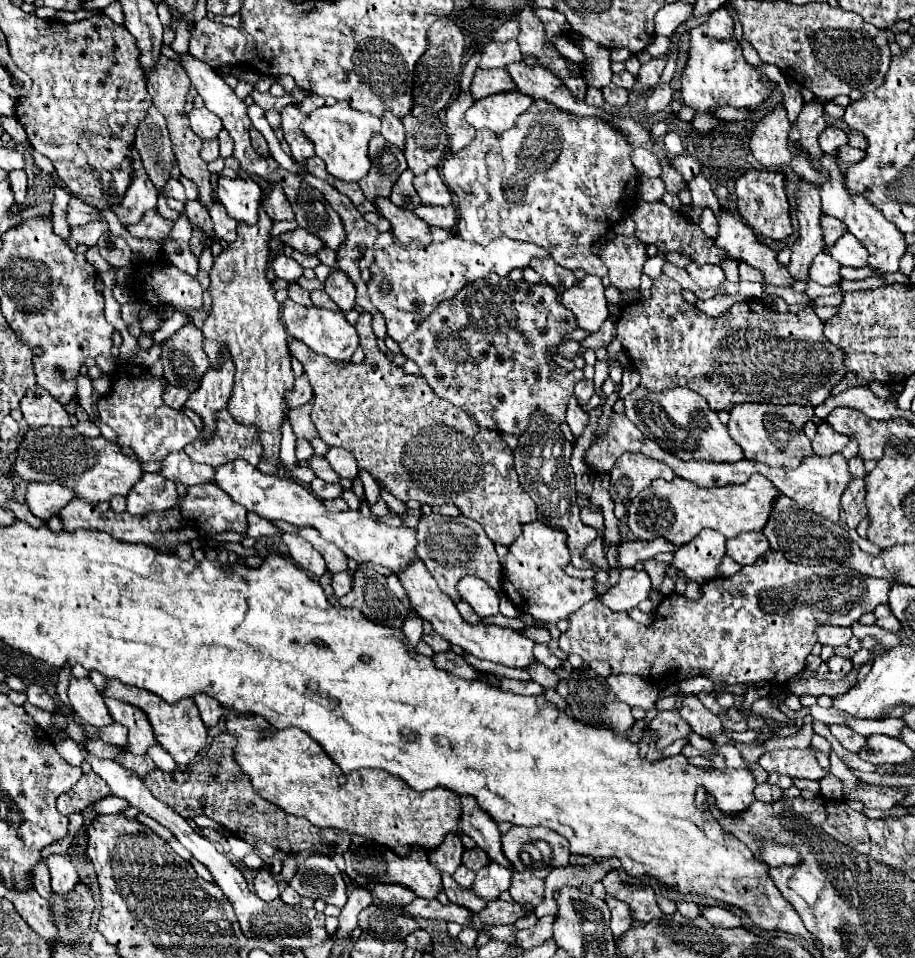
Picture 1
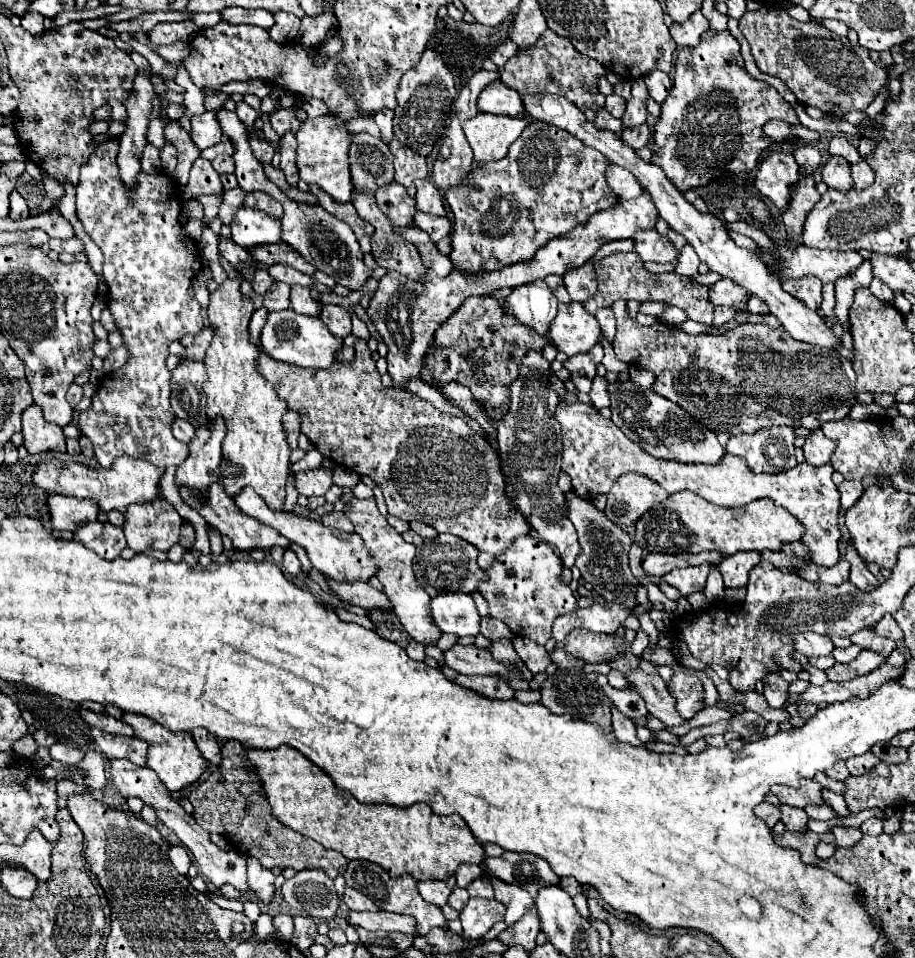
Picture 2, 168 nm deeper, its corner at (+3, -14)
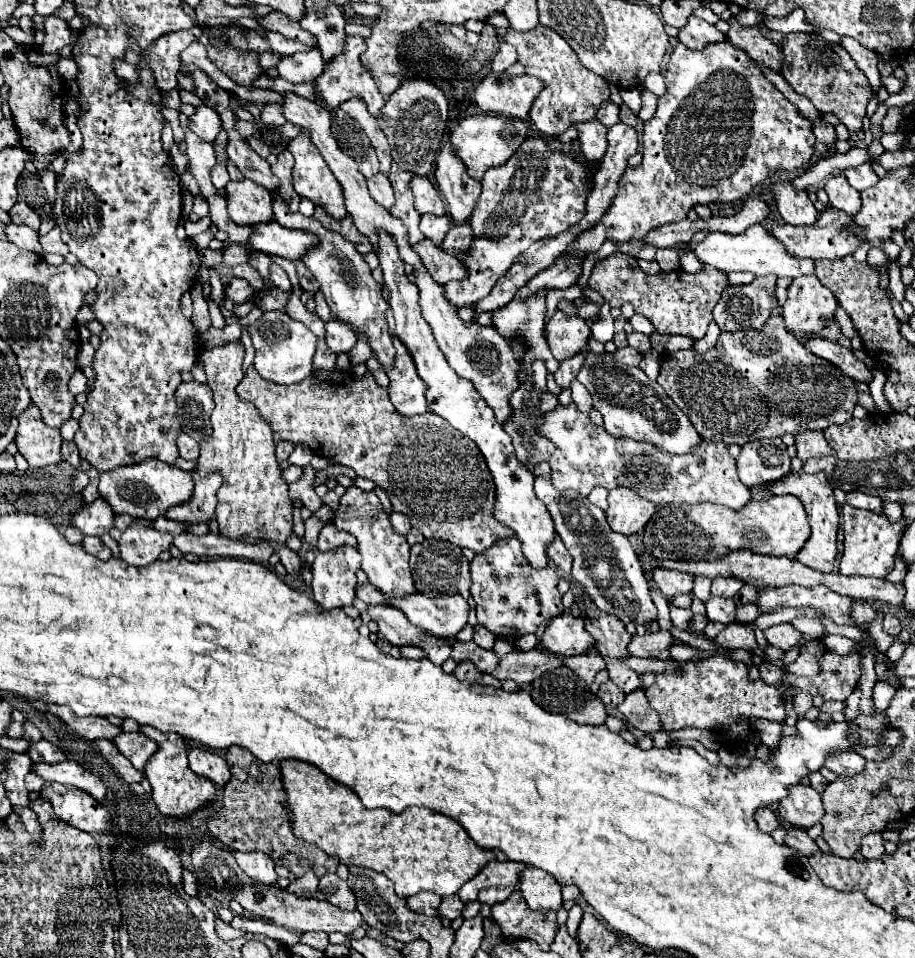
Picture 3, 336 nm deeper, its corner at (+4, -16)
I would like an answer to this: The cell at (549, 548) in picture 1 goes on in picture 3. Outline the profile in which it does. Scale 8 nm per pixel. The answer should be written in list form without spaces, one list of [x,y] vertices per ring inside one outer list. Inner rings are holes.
[[[515,536],[497,540],[485,552],[475,554],[469,568],[473,580],[471,596],[477,602],[477,622],[499,638],[519,638],[531,634],[539,628],[539,624],[563,612],[561,594],[557,590],[559,574],[551,566],[533,570],[527,560],[523,560],[521,544]]]

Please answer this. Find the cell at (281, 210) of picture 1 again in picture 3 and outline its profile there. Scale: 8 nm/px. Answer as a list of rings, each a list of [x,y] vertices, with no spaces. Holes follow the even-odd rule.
[[[245,178],[239,182],[229,182],[225,186],[225,194],[227,214],[235,224],[249,226],[269,222],[273,218],[271,196],[267,188]]]

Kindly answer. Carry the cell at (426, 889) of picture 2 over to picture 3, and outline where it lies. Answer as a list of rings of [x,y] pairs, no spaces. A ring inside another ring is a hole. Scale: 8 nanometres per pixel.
[[[419,892],[407,898],[407,908],[415,914],[425,914],[425,916],[437,916],[439,904],[441,904],[441,896],[435,896],[431,892]]]

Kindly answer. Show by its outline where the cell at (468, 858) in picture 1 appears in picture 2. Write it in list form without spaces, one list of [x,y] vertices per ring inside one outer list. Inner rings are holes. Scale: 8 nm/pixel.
[[[484,876],[472,880],[466,890],[468,890],[470,896],[482,896],[482,898],[492,898],[492,896],[494,896],[494,894],[492,894],[492,884],[490,884],[490,880],[484,878]]]

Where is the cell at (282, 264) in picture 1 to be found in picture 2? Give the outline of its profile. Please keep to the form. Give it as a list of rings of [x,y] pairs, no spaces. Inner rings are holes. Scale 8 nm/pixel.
[[[258,268],[256,272],[254,272],[254,282],[252,282],[252,286],[254,286],[254,290],[258,292],[258,294],[266,294],[266,290],[270,290],[270,286],[274,286],[276,284],[276,280],[270,276],[270,272],[266,270],[266,268]]]

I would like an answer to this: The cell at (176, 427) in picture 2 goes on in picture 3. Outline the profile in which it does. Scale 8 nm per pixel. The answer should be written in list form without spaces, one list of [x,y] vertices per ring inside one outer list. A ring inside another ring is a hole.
[[[181,432],[179,438],[177,438],[177,446],[179,446],[179,456],[183,460],[197,460],[197,456],[199,456],[199,444],[191,436],[187,436],[187,434]]]

